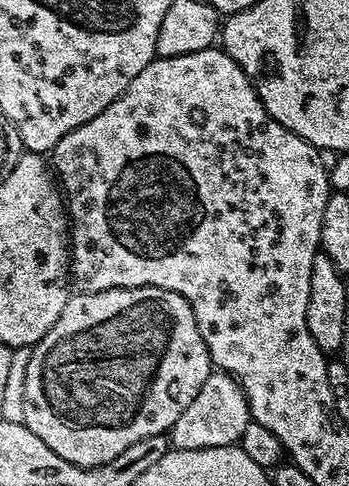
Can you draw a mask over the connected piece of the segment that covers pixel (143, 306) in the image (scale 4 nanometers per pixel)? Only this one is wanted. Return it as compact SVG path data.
M128 287L95 293L75 292L67 296L64 311L60 311L60 319L56 319L53 327L30 349L28 375L24 379L24 424L30 428L32 435L38 435L44 443L48 443L52 451L56 451L56 455L60 455L60 459L66 459L68 463L85 469L107 465L116 459L116 455L128 451L132 443L140 443L140 439L163 435L169 431L196 397L211 372L210 356L200 335L200 327L196 327L196 315L192 315L192 307L176 291L164 291L160 287Z

